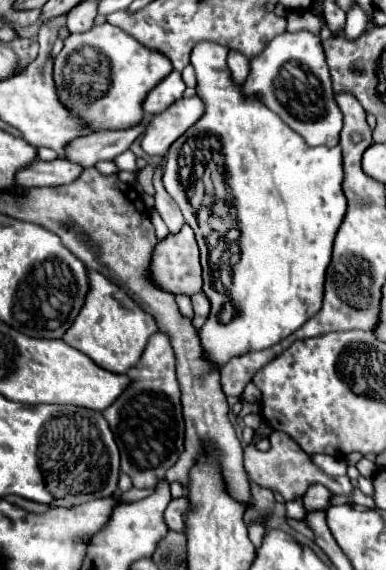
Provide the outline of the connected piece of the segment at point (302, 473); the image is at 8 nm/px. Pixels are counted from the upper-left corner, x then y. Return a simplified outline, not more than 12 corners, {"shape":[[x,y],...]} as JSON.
{"shape":[[274,432],[270,450],[252,444],[244,468],[256,484],[302,498],[312,484],[339,495],[354,489],[332,478],[288,434]]}

